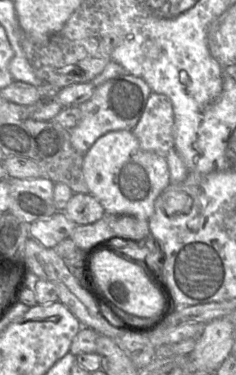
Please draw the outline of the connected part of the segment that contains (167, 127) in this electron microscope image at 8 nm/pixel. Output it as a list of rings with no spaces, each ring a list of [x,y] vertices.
[[[152,92],[132,132],[143,150],[166,157],[174,148],[174,111],[170,99]]]

